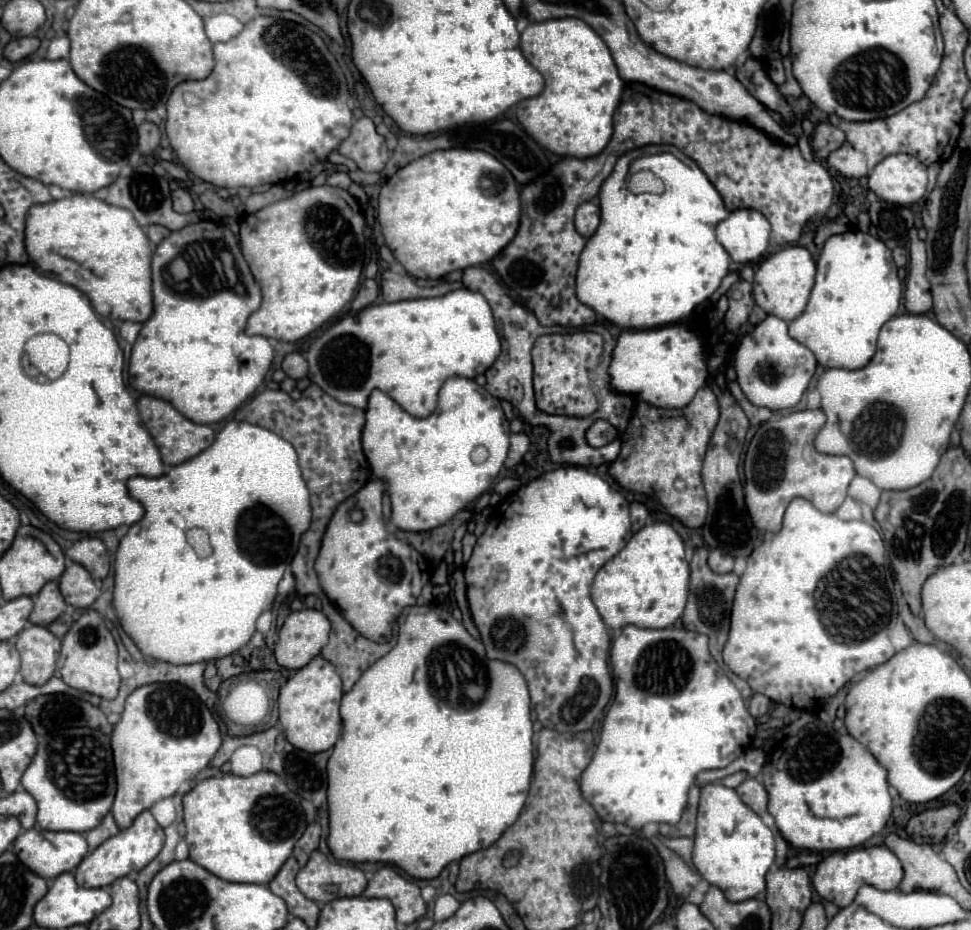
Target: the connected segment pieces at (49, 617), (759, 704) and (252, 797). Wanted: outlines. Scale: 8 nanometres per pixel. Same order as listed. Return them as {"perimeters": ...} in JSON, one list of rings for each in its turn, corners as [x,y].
{"perimeters":[[[[47,582],[41,588],[41,592],[35,596],[35,608],[29,620],[31,624],[37,624],[37,626],[49,626],[53,620],[57,620],[63,614],[65,606],[67,604],[61,598],[57,582]]],[[[753,694],[751,700],[749,700],[749,712],[751,712],[751,716],[757,718],[757,716],[767,714],[767,712],[769,712],[769,702],[771,702],[771,700],[765,698],[763,694]]],[[[273,772],[207,778],[183,796],[183,812],[189,858],[227,882],[269,884],[305,832],[299,796]]]]}

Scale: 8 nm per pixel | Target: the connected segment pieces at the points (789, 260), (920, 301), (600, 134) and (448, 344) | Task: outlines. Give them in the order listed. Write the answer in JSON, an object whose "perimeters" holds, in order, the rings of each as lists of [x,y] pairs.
{"perimeters":[[[[787,246],[787,248],[779,250],[777,254],[763,260],[759,270],[755,272],[753,284],[757,290],[761,290],[765,294],[767,312],[785,322],[791,322],[805,310],[809,292],[813,288],[813,280],[815,280],[815,262],[811,258],[811,254],[801,246]]],[[[913,236],[911,240],[911,262],[909,262],[909,278],[905,286],[905,308],[911,314],[925,314],[931,310],[927,254],[925,254],[925,244],[917,236]]],[[[559,18],[529,22],[525,32],[521,34],[521,52],[545,78],[545,90],[539,96],[517,104],[517,120],[521,122],[525,132],[537,144],[559,156],[589,158],[599,154],[613,134],[613,112],[619,106],[623,94],[623,80],[617,74],[617,66],[607,44],[585,22],[577,18]]],[[[461,288],[439,298],[403,300],[395,304],[383,302],[364,308],[357,314],[349,314],[317,336],[311,342],[305,358],[309,362],[309,380],[337,402],[365,410],[369,394],[373,388],[379,388],[389,394],[405,412],[423,418],[433,414],[437,406],[437,392],[447,378],[475,378],[495,362],[499,352],[501,344],[489,304],[485,298],[481,298],[481,294]]]]}

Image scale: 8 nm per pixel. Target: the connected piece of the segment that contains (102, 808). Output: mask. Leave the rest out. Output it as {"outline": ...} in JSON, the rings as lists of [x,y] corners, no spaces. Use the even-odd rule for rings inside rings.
{"outline":[[[67,728],[59,734],[47,734],[39,738],[37,754],[33,762],[27,766],[25,774],[21,776],[23,788],[35,798],[37,802],[37,824],[43,830],[73,830],[73,832],[87,832],[95,828],[101,818],[111,810],[115,798],[115,772],[113,772],[113,754],[109,746],[109,736],[101,730],[93,728]]]}

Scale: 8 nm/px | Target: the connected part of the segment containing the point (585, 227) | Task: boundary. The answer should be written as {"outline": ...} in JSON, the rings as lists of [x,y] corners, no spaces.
{"outline":[[[583,202],[575,214],[575,226],[583,238],[589,238],[599,226],[599,206],[595,202]]]}

